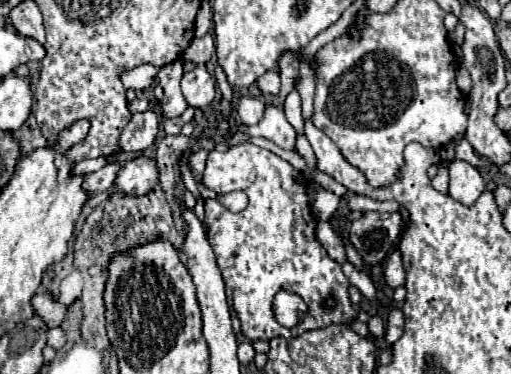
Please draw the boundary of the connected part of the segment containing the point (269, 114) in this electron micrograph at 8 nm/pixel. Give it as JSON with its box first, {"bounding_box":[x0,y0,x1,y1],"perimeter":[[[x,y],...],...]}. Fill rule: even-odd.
{"bounding_box":[239,105,297,151],"perimeter":[[[267,105],[265,117],[255,127],[239,127],[239,131],[249,137],[265,137],[265,139],[273,141],[275,145],[283,147],[285,151],[295,151],[297,133],[285,119],[281,107]]]}

